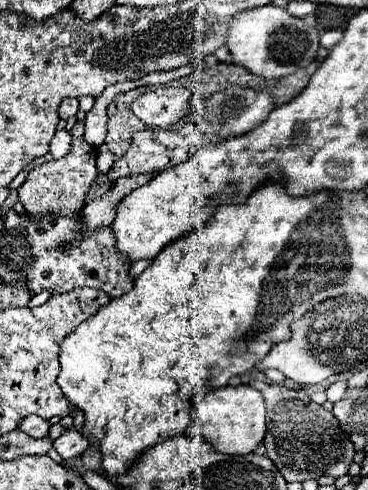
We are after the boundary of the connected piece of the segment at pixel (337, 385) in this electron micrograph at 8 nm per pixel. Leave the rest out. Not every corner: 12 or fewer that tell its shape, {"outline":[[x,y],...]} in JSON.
{"outline":[[334,382],[326,390],[330,402],[338,402],[344,396],[348,384]]}

